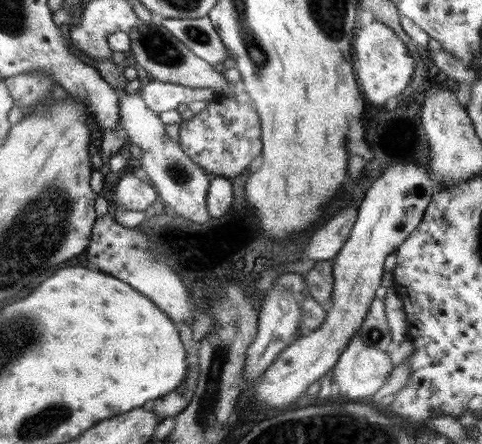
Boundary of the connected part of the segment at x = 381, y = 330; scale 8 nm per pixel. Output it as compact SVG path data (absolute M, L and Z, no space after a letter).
M375 297L369 307L369 312L359 330L363 342L368 347L375 347L384 353L395 350L398 345L393 344L391 331L385 314L383 300Z

